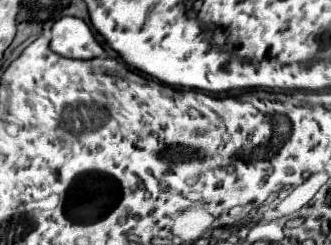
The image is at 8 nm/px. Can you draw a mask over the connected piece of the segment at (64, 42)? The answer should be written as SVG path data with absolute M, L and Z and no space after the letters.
M73 16L59 18L51 28L51 50L65 58L91 60L103 54L91 28Z

